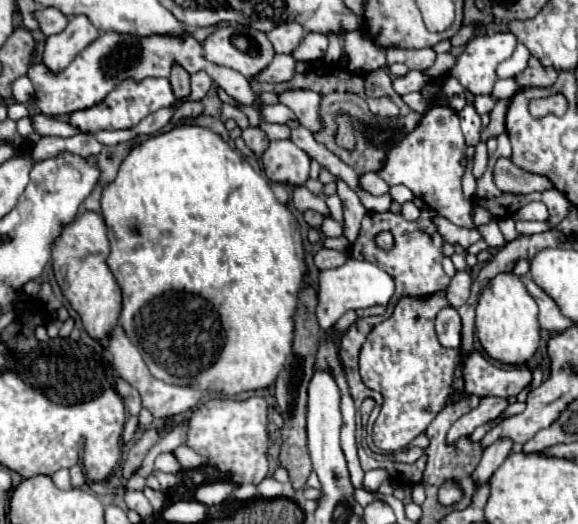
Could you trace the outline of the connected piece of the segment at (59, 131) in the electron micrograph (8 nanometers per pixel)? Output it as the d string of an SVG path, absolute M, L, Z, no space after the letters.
M34 114L34 128L36 132L30 136L30 142L36 142L40 136L74 136L80 134L80 130L76 130L74 126L68 126L66 122L60 122L56 118L48 118L44 114Z

